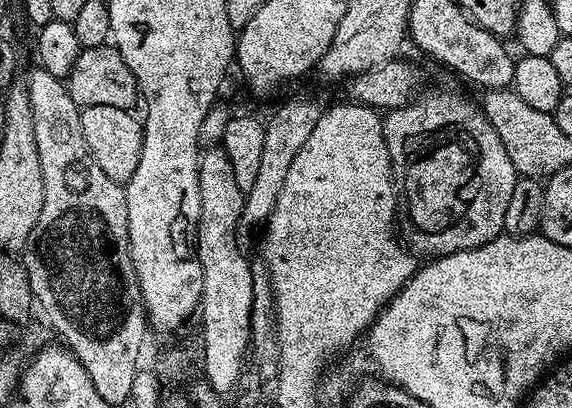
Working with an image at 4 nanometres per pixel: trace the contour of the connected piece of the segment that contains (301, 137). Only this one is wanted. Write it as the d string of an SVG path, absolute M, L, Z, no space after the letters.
M291 99L267 119L259 173L255 185L251 185L251 189L245 192L245 208L241 214L242 228L260 228L269 222L269 214L275 209L275 201L279 201L279 189L283 189L283 181L287 179L287 169L291 169L295 153L299 153L299 149L303 149L303 144L307 142L307 137L311 137L311 129L315 129L322 110L322 104L312 103L309 99Z

